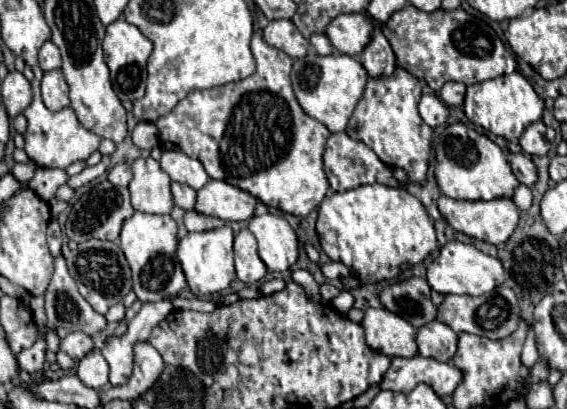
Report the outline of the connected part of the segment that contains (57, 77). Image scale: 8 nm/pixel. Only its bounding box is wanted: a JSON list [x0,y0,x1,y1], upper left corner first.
[41,70,69,110]

